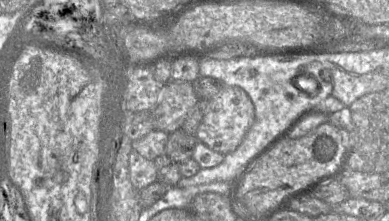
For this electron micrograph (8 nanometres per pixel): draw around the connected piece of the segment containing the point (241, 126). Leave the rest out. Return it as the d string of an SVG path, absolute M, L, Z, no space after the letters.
M224 86L216 96L209 100L207 111L196 130L195 136L199 142L211 150L225 155L239 146L254 119L254 105L247 93L237 86Z

